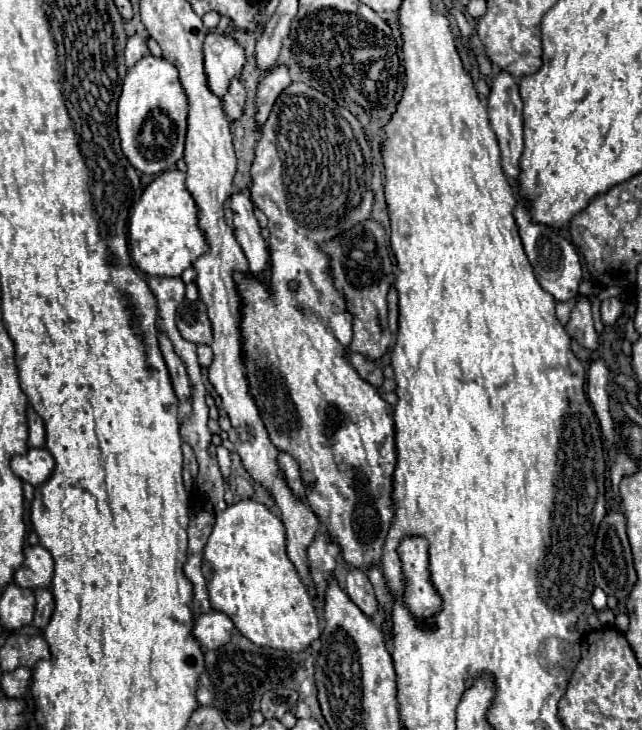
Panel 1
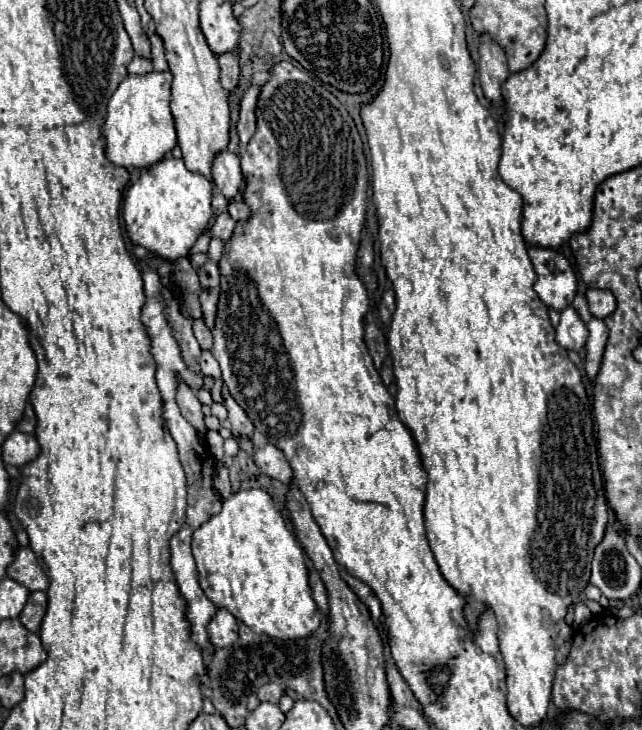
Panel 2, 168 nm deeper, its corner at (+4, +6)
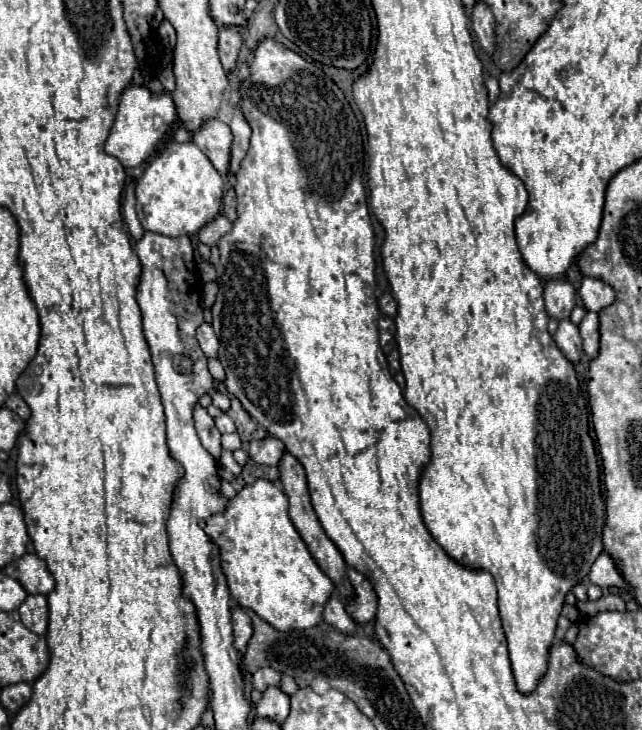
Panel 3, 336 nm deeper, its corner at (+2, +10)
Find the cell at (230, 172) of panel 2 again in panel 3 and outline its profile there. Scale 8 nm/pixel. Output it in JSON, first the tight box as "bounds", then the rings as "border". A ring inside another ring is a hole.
{"bounds":[192,120,232,176],"border":[[[206,120],[194,134],[192,142],[212,160],[214,168],[224,176],[228,174],[228,160],[230,160],[230,144],[232,132],[230,126],[222,120]]]}

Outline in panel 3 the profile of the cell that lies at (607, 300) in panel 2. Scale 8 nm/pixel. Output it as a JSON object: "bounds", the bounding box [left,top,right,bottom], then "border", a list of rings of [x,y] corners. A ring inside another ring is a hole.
{"bounds":[580,276,616,312],"border":[[[586,276],[582,280],[582,284],[580,284],[580,298],[582,298],[586,310],[600,312],[602,308],[606,308],[606,306],[610,306],[614,302],[616,292],[606,282]]]}

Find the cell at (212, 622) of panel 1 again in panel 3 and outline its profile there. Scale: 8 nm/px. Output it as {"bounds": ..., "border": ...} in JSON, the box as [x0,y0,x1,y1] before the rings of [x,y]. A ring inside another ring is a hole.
{"bounds":[232,606,252,652],"border":[[[238,606],[232,608],[232,626],[234,626],[234,648],[244,652],[248,646],[248,640],[252,638],[252,620]]]}

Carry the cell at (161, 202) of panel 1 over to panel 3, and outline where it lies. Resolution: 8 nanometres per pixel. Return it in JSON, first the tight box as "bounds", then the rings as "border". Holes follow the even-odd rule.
{"bounds":[136,142,224,236],"border":[[[172,142],[160,152],[160,156],[156,156],[146,166],[142,178],[138,180],[138,186],[136,186],[138,220],[144,230],[150,230],[150,232],[156,232],[162,236],[196,234],[202,226],[206,226],[210,220],[214,220],[218,216],[220,206],[222,206],[222,192],[224,192],[222,186],[224,186],[224,180],[222,180],[220,172],[216,172],[216,168],[208,160],[208,156],[204,156],[194,142],[184,142],[184,144]]]}

